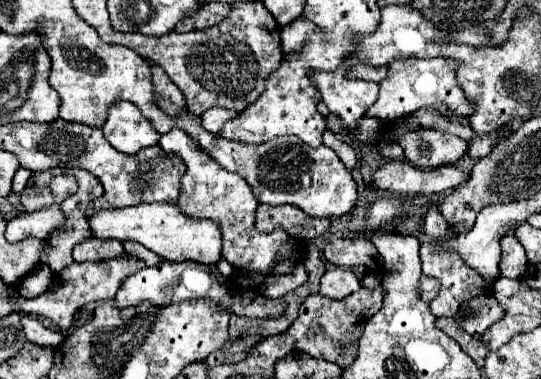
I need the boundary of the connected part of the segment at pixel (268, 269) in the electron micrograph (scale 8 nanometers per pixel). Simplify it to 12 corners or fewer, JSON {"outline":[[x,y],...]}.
{"outline":[[182,129],[161,136],[184,160],[176,206],[222,226],[240,270],[290,274],[302,242],[254,228],[258,201]]}

